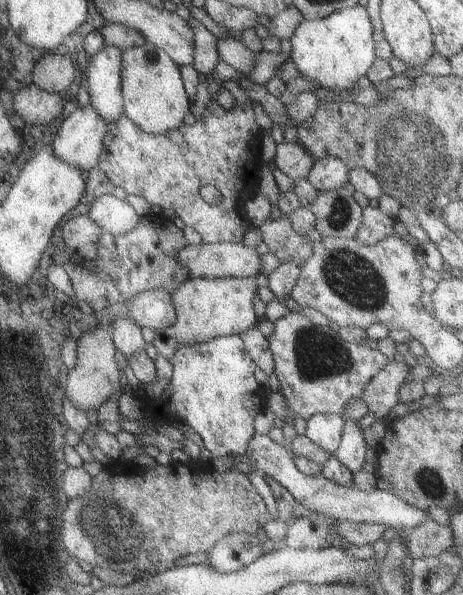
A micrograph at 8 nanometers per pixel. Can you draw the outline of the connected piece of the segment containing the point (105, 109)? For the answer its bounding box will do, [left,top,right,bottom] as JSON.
[86,46,122,126]

